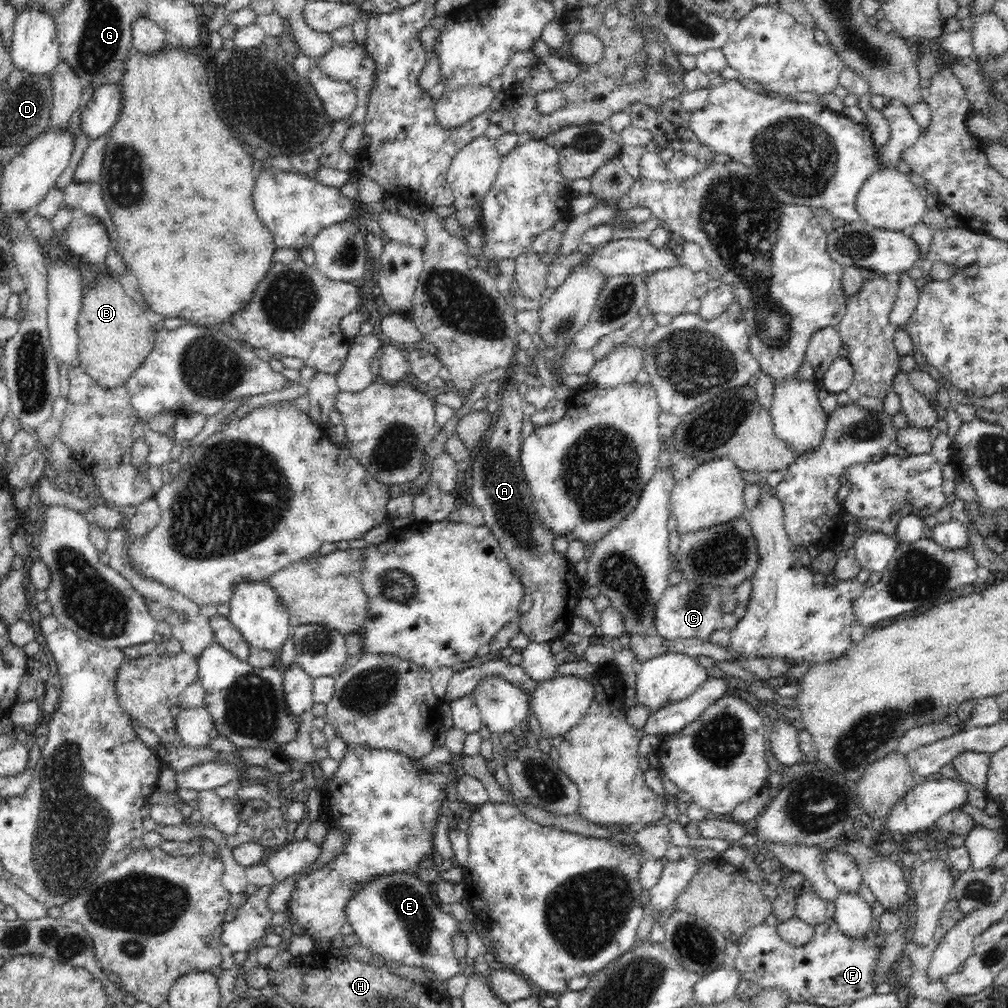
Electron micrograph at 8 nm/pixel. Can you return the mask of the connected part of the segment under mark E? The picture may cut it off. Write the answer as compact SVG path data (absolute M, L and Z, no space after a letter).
M398 871L372 877L365 885L357 888L351 899L346 904L346 917L354 929L353 934L356 934L360 946L368 948L384 962L426 968L429 970L430 976L442 978L444 981L462 973L453 949L453 938L458 932L456 930L457 921L450 914L442 912L440 904L436 904L432 899L428 884L418 878L418 873L412 875Z

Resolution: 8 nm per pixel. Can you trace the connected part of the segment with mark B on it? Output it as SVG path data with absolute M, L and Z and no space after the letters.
M107 268L98 274L95 283L86 286L77 323L79 366L92 378L92 381L104 388L114 388L125 384L142 365L155 344L156 331L155 326L148 320L149 310L141 308L136 300L126 294L126 290L119 281L119 276L120 274Z

